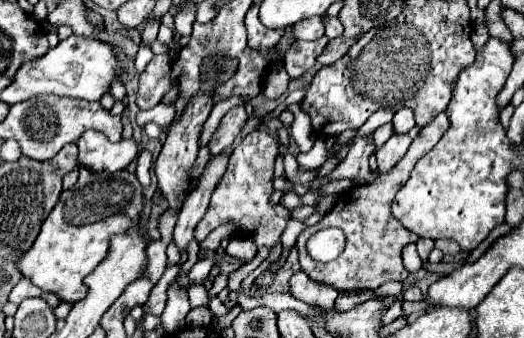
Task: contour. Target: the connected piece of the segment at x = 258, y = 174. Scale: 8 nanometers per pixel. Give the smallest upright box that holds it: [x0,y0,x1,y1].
[195,129,291,249]

